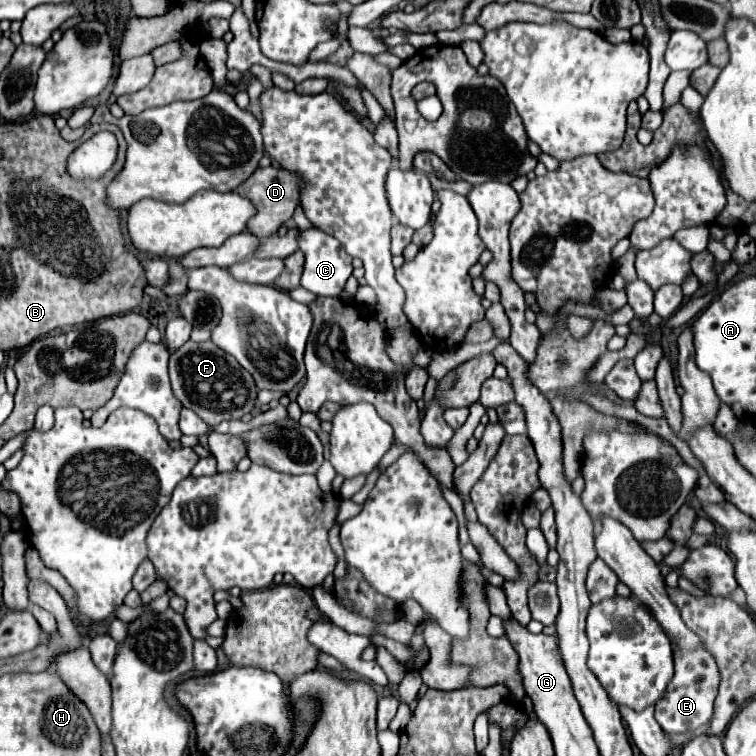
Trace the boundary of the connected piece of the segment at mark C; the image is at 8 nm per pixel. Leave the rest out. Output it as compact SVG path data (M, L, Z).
M299 229L297 245L305 253L305 271L301 277L301 287L305 287L321 297L339 297L345 287L345 281L353 273L351 257L343 251L341 243L337 243L337 239L333 239L331 235L325 235L323 231Z

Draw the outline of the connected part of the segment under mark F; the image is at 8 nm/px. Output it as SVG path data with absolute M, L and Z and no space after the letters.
M187 341L181 349L173 351L169 359L169 375L173 393L181 405L193 409L211 429L225 419L241 419L257 405L257 387L249 371L211 341Z

